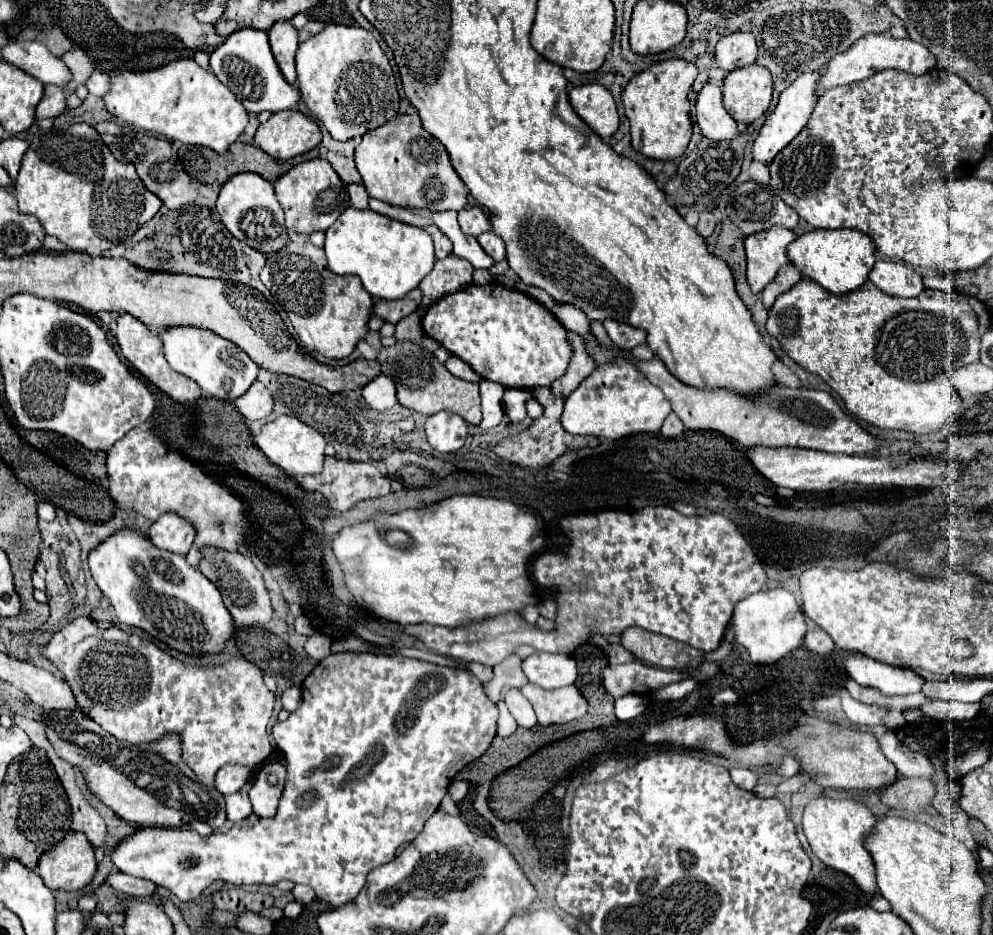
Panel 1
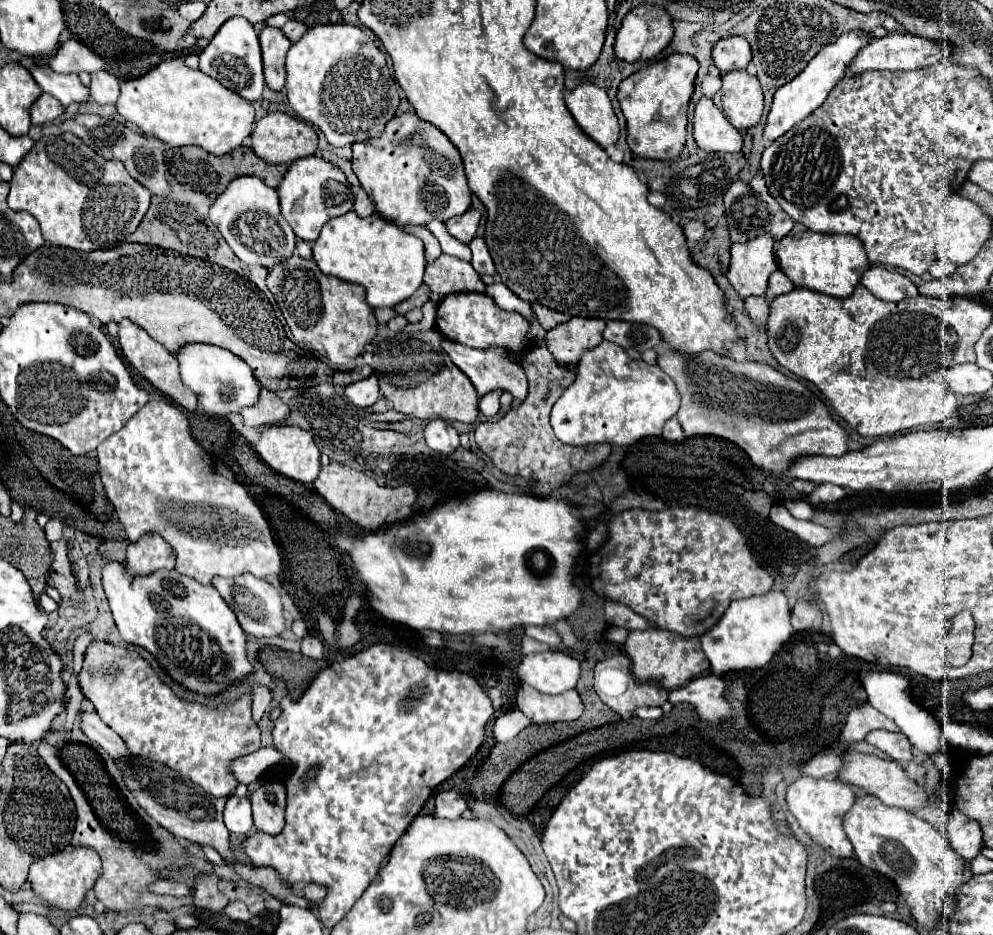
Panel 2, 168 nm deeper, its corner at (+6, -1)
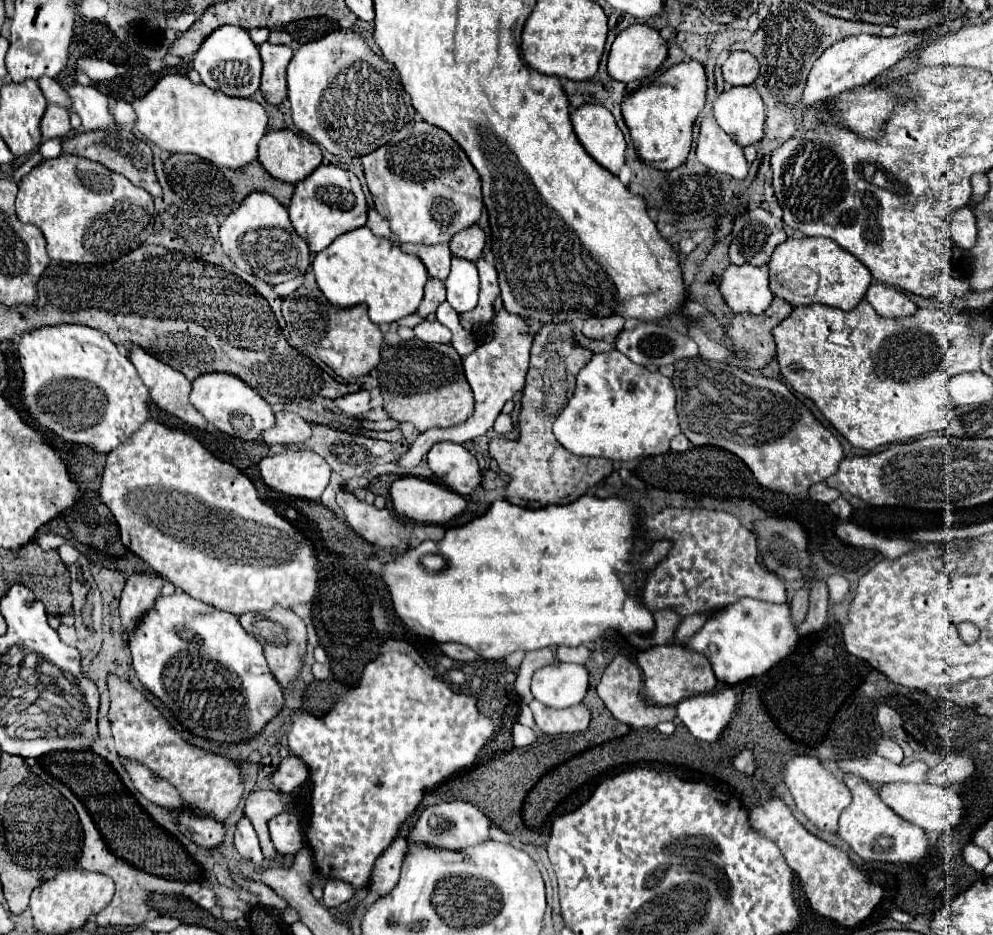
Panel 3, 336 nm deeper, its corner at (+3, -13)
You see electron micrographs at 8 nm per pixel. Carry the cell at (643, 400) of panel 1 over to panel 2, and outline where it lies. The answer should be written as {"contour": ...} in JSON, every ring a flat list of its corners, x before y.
{"contour":[[603,341,601,345,597,345,595,349,591,349,591,351,587,351,587,353,583,355,581,363,577,365,577,377,575,377,575,381,567,387,567,391,559,397,559,401,555,403,555,407,553,407,553,411,551,411,551,427,553,427,555,435,557,435,563,443,567,443,567,445,595,445,595,443,633,445,633,443,637,443,637,441,643,439,643,437,659,437,659,435,661,435,661,429,663,429,663,425,665,425,665,421,671,419,671,417,677,413,677,409,679,409,679,393,677,393,675,383,673,383,673,379,671,379,669,375,663,375,663,371,661,371,657,365,647,365,643,359,631,359,631,357,623,351,623,347,617,347,615,343]]}

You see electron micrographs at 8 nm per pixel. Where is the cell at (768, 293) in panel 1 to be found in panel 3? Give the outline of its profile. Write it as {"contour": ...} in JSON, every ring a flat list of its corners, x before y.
{"contour":[[774,297,772,305,760,313,760,315,752,315,752,313,738,313,732,317,730,325,724,329,724,335,726,339,732,341,732,359,728,363,744,369,744,371,750,371,750,373,756,373,756,371,762,371,768,363,774,361,776,357,776,345,774,345,774,337,772,337,772,329,784,321,792,311,792,305,786,303,784,299,778,299]]}

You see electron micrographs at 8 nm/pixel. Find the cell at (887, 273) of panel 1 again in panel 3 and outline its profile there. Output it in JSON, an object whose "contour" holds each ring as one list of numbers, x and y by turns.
{"contour":[[872,283,866,293,866,299,882,317,908,317,918,309,904,293,882,283]]}

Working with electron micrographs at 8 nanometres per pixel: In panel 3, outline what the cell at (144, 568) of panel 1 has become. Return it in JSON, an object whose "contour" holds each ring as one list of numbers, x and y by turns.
{"contour":[[182,591,156,599,156,605,142,617,138,629,130,633,128,647,140,683,168,707,184,729,212,739,216,745,236,745,254,739,284,707,282,687,266,663,262,645,242,629,234,615,196,601]]}

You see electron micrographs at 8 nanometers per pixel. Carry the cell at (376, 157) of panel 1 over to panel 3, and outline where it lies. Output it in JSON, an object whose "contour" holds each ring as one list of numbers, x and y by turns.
{"contour":[[410,121,390,143,362,157,368,189,382,217,390,221,398,243,448,243,458,231,472,227,482,213,482,183,462,147,440,127]]}

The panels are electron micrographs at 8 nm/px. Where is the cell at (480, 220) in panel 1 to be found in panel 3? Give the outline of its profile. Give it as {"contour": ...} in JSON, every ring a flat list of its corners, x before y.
{"contour":[[474,225,468,227,468,231,460,231,458,235,454,235,454,239,450,241,450,251,460,259,476,263,482,255,484,241,486,241,484,231,478,225]]}

